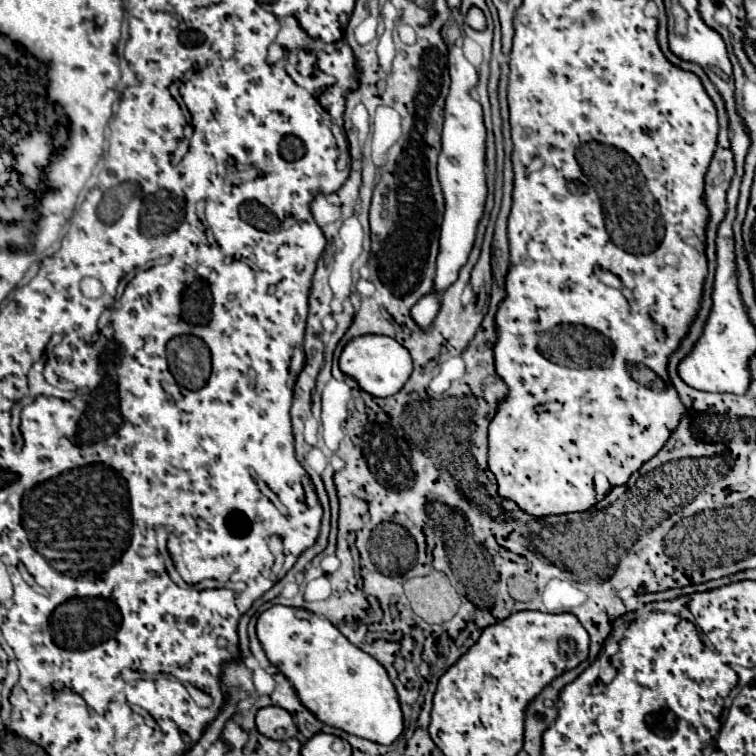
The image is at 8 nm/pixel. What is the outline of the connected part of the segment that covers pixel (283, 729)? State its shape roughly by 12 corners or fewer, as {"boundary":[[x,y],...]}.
{"boundary":[[282,707],[258,709],[256,729],[270,739],[298,733]]}

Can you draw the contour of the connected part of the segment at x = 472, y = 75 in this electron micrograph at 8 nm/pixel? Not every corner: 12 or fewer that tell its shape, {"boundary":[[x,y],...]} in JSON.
{"boundary":[[462,39],[450,47],[438,179],[446,199],[432,293],[410,317],[434,323],[484,213],[482,107]]}

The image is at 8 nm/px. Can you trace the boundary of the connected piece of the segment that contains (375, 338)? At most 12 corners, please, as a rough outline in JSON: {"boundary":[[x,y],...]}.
{"boundary":[[360,335],[338,365],[382,399],[412,373],[408,349],[388,335]]}

